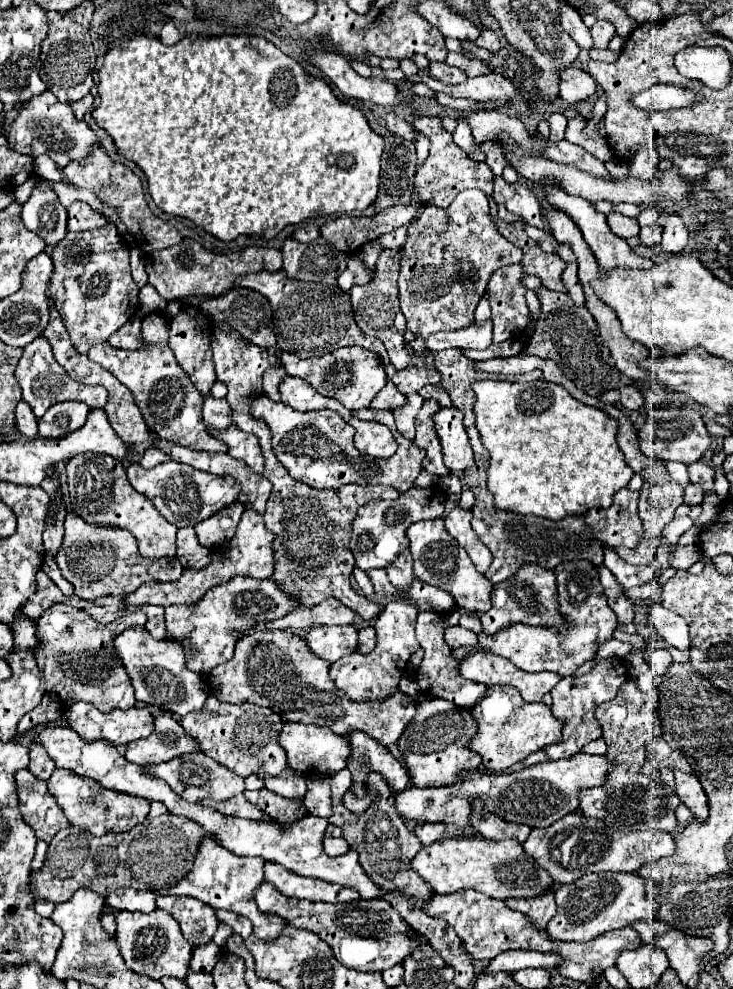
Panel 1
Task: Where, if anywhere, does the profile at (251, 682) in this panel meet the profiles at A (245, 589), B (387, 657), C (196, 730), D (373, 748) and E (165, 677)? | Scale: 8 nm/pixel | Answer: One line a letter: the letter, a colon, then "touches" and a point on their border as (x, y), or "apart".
A: touches (232, 655)
B: touches (348, 695)
C: touches (251, 703)
D: touches (368, 736)
E: touches (208, 685)

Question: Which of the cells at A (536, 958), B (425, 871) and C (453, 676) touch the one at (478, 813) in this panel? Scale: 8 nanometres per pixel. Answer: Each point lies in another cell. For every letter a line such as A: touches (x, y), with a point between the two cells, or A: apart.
A: apart
B: touches (500, 840)
C: apart

